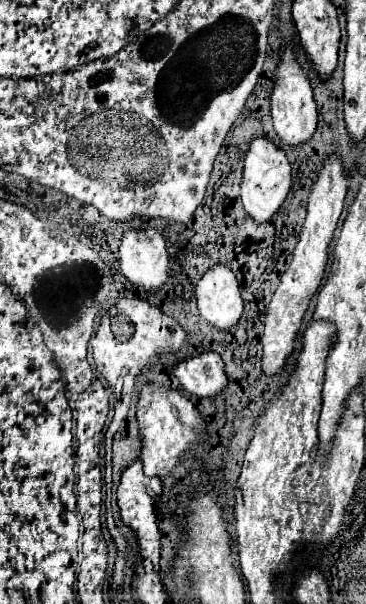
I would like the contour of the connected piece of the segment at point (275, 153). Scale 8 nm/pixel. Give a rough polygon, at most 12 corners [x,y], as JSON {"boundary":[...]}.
{"boundary":[[265,137],[245,153],[241,199],[259,225],[291,189],[285,153]]}

